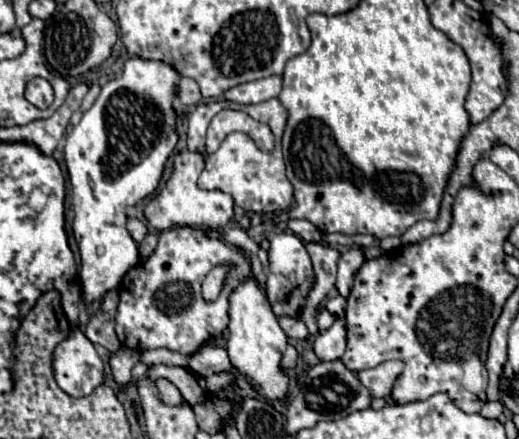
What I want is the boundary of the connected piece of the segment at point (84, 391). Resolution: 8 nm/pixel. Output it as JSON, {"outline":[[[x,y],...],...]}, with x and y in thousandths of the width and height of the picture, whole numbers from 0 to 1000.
{"outline":[[[152,747],[102,797],[102,856],[110,879],[145,907],[171,902],[198,875],[198,825]]]}

